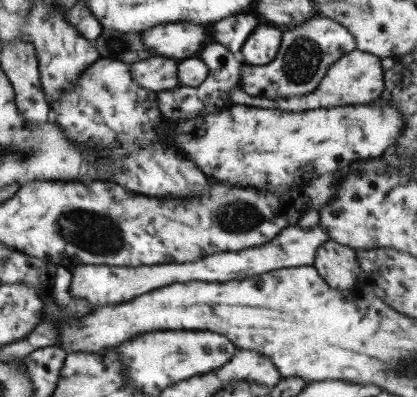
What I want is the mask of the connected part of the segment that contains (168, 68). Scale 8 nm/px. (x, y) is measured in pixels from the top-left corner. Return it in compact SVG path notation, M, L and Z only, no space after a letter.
M153 57L145 61L137 61L131 65L131 77L133 82L144 90L160 92L161 89L169 91L179 85L175 69L177 63L163 57Z

